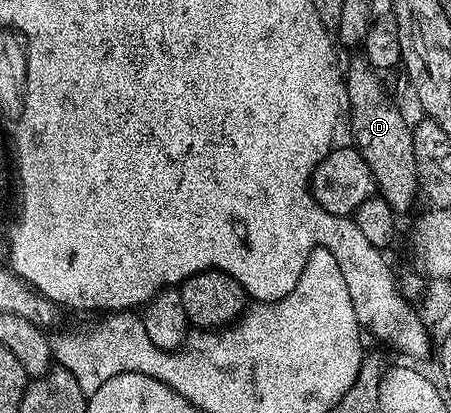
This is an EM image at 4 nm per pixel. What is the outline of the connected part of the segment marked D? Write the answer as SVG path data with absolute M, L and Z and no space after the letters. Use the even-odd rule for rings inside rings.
M358 57L347 63L343 75L343 91L347 96L347 119L353 122L355 148L367 163L371 177L376 183L380 198L392 205L394 212L409 211L419 199L419 184L415 169L415 141L413 127L405 115L389 103L389 95L381 84L382 77L364 58ZM350 107L350 111L349 111Z

